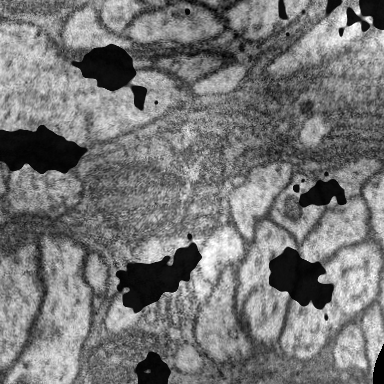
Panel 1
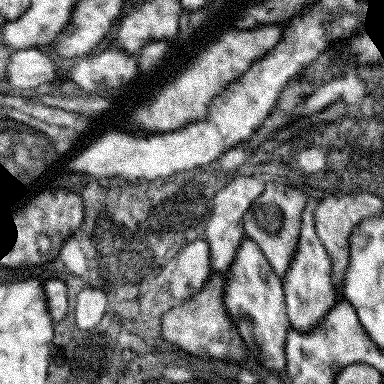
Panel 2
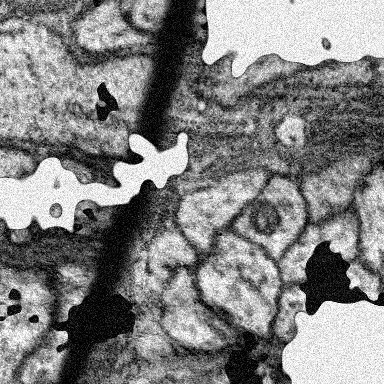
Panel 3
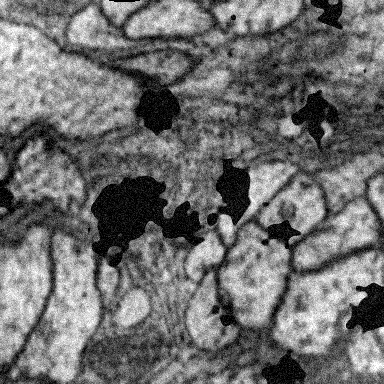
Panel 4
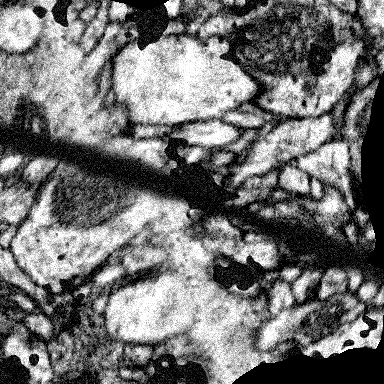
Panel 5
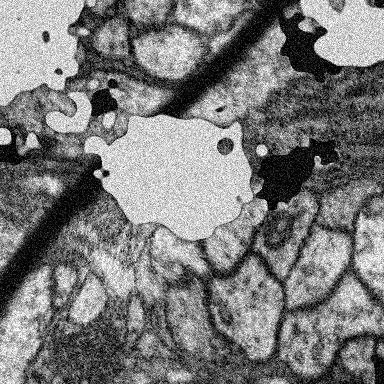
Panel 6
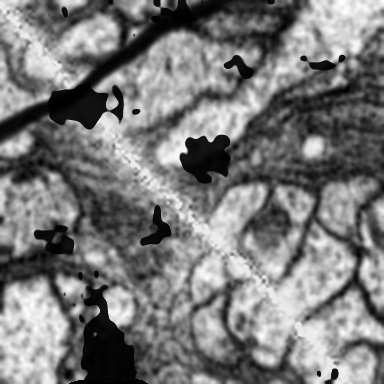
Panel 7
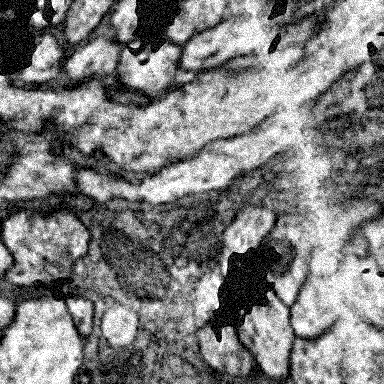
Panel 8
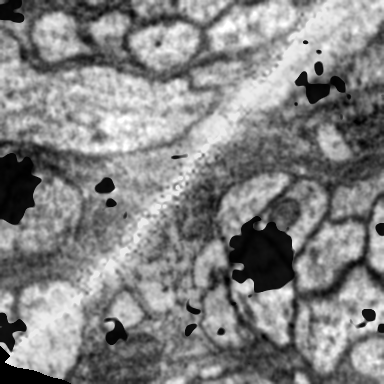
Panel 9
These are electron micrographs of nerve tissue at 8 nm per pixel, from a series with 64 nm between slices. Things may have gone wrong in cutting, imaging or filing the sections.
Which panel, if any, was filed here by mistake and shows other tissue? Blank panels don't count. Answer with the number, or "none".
5

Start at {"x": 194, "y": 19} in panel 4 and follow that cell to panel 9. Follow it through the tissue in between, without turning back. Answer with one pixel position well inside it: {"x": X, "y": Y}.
{"x": 160, "y": 46}

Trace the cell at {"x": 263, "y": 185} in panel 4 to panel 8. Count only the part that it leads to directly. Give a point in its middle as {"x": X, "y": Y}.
{"x": 240, "y": 240}

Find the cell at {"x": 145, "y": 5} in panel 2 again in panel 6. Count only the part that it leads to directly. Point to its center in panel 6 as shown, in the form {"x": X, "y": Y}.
{"x": 148, "y": 1}

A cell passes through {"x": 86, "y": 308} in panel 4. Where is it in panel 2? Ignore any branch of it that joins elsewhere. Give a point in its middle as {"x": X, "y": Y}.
{"x": 9, "y": 344}

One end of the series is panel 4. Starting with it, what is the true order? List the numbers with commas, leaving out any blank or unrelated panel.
4, 1, 3, 9, 6, 7, 8, 2

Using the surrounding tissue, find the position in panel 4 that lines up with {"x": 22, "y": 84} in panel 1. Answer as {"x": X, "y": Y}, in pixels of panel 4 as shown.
{"x": 24, "y": 79}

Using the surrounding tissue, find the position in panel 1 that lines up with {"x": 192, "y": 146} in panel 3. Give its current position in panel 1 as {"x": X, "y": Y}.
{"x": 231, "y": 142}

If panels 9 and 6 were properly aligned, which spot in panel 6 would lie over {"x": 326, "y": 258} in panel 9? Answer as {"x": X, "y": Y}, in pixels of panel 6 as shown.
{"x": 316, "y": 260}

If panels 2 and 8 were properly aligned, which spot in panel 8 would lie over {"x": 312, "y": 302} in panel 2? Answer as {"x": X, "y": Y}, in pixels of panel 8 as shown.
{"x": 322, "y": 321}

